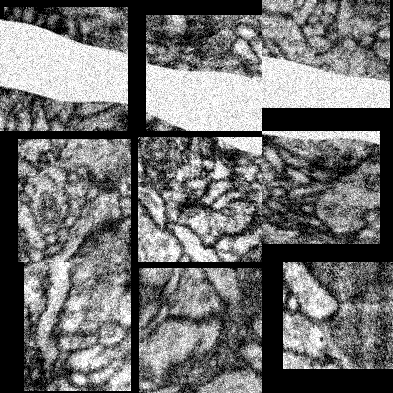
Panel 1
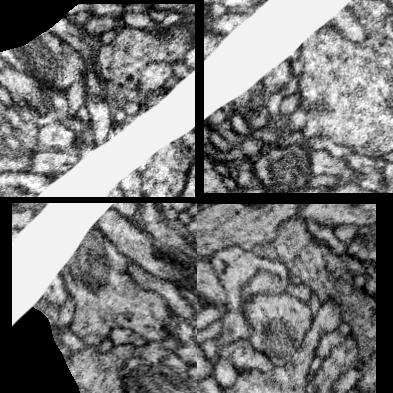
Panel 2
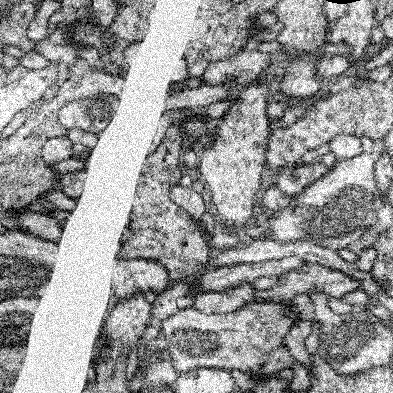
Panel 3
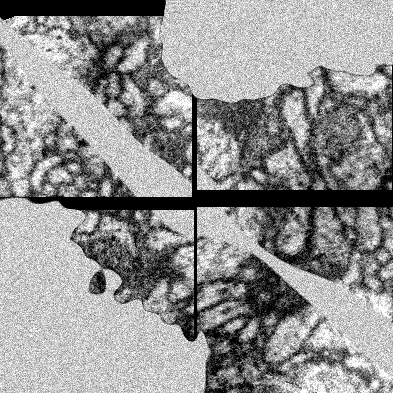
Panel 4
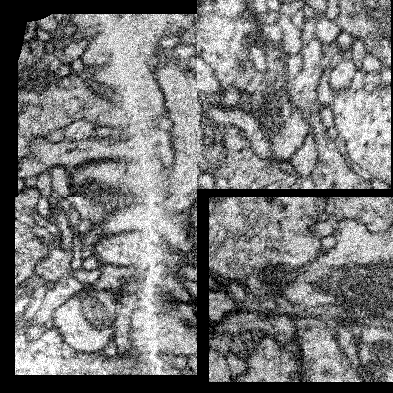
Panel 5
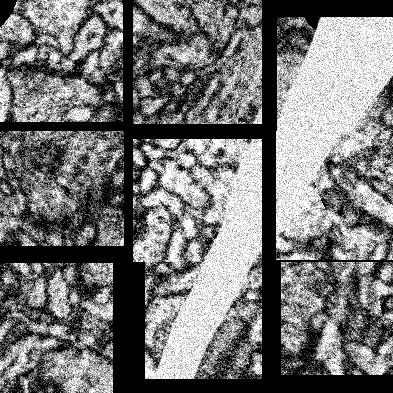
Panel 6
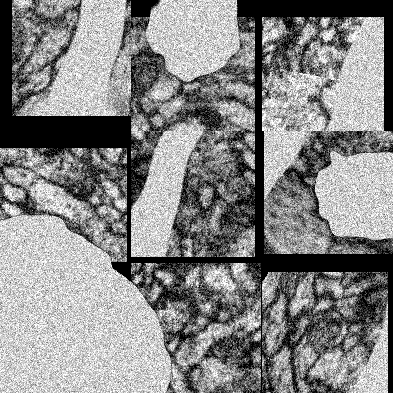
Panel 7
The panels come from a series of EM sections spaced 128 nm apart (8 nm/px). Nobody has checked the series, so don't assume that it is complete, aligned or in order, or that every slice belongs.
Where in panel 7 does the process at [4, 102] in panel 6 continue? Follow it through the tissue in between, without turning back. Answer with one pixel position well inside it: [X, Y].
[15, 195]

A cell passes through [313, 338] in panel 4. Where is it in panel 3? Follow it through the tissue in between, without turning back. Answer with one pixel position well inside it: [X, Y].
[334, 284]

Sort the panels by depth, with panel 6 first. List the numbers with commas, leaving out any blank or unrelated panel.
6, 7, 1, 4, 2, 3, 5

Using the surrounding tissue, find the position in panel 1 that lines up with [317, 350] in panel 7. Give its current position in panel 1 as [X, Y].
[94, 108]

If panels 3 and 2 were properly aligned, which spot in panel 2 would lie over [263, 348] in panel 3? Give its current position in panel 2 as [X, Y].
[103, 320]

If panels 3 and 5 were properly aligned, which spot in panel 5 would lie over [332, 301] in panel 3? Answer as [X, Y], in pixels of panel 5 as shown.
[104, 269]

